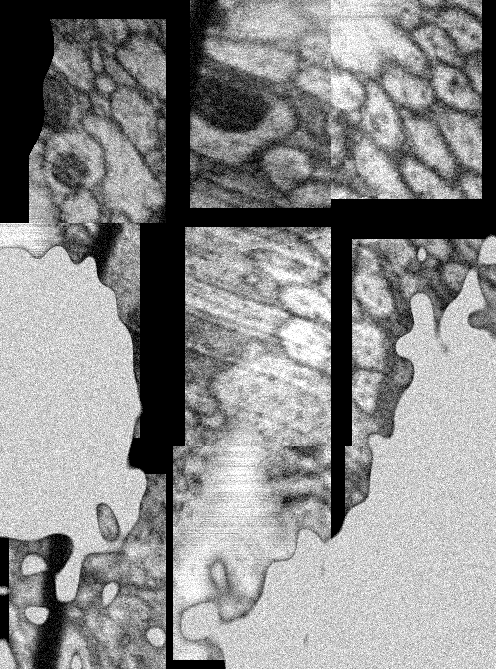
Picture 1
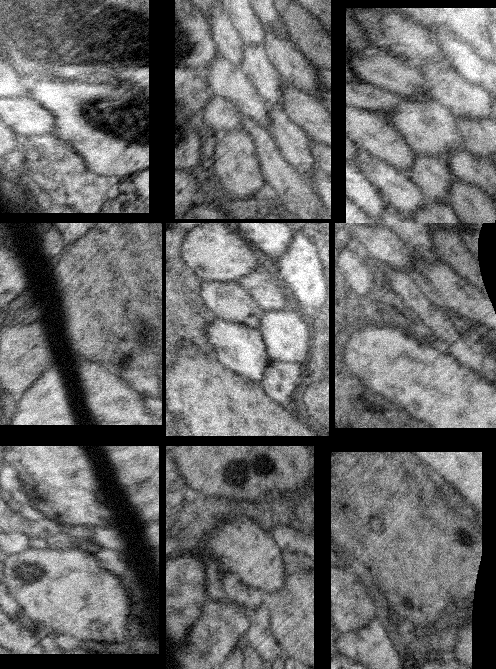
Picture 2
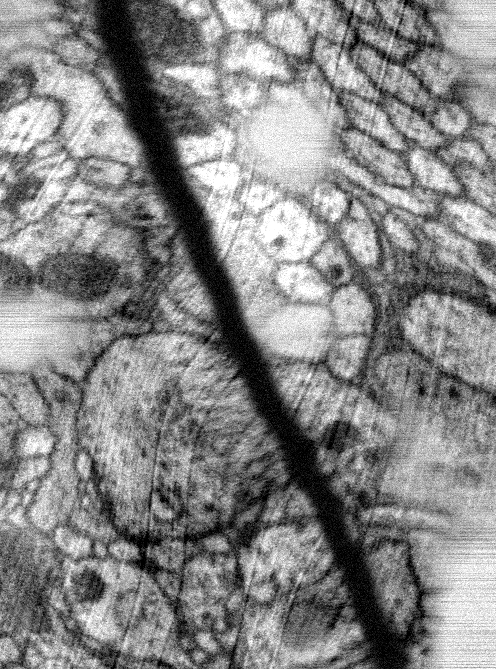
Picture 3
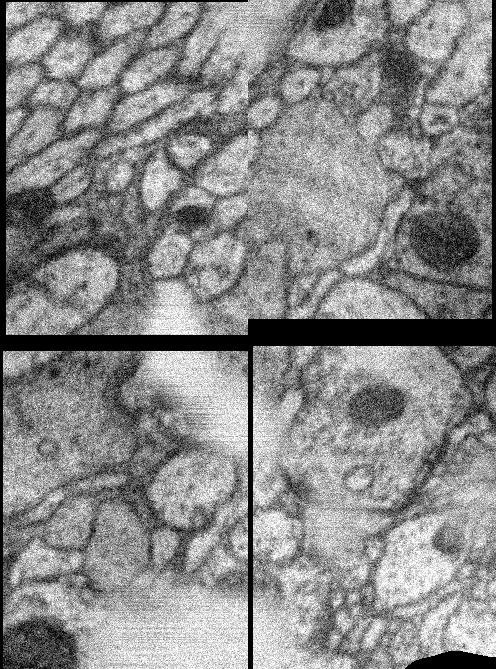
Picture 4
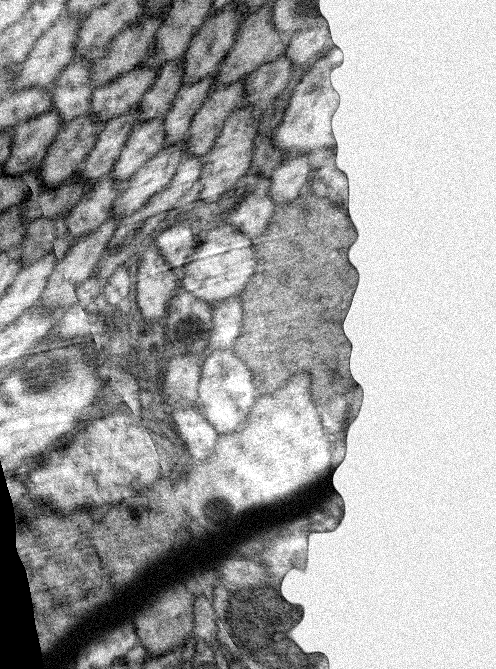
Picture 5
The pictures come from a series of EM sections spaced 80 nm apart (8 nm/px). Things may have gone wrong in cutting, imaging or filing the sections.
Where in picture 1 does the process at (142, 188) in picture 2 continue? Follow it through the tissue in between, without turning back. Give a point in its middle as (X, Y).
(287, 165)

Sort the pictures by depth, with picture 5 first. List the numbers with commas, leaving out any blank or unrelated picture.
5, 4, 3, 2, 1

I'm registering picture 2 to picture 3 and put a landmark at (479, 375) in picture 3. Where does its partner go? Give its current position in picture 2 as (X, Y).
(405, 397)

